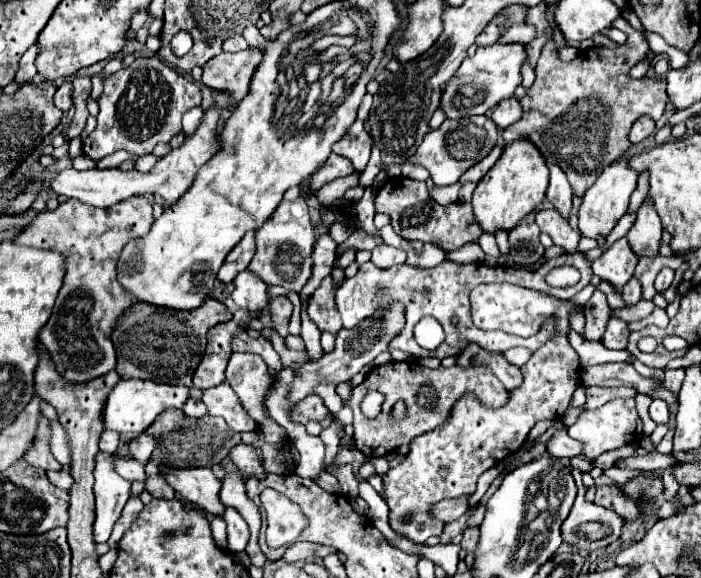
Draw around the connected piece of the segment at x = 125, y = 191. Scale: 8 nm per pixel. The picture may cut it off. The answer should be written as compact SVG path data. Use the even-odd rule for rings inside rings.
M209 107L193 135L189 135L181 147L171 149L163 159L157 161L157 165L149 173L139 171L121 171L119 167L111 169L91 169L91 171L77 171L73 167L59 171L51 179L51 191L65 197L75 197L87 205L93 207L111 207L127 197L133 195L147 195L147 193L159 193L167 205L173 205L195 181L197 171L217 153L221 147L221 137L217 131L219 111L215 107Z

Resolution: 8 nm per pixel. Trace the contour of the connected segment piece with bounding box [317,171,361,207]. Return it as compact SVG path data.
M351 173L349 177L343 177L343 179L337 179L337 181L331 181L327 185L323 185L319 191L317 191L317 199L319 203L323 203L325 207L331 207L331 203L339 197L343 197L343 193L349 189L349 187L355 187L359 185L359 175L361 173Z

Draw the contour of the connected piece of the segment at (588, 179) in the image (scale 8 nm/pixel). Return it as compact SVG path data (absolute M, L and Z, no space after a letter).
M617 17L613 27L627 35L623 45L615 49L591 47L581 51L577 59L569 63L557 57L557 45L549 39L535 67L537 79L527 95L519 101L523 107L523 117L503 131L505 143L527 139L547 161L561 165L561 169L567 173L573 193L579 197L597 181L607 165L627 151L631 145L629 129L637 117L647 113L657 121L667 103L663 77L645 75L643 79L631 79L629 75L629 69L649 51L645 37L623 17Z

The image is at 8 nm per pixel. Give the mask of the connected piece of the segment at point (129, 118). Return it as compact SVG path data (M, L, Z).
M139 57L129 67L103 79L103 95L99 99L101 111L97 115L97 127L85 139L83 153L87 157L91 157L93 161L99 161L105 155L125 149L127 141L141 141L143 145L147 145L147 153L133 153L133 155L137 155L137 157L149 155L151 149L155 147L155 143L159 143L159 141L169 143L171 137L175 137L179 133L183 113L187 113L187 109L193 109L197 105L201 105L201 93L199 93L199 87L195 85L195 81L181 77L177 71L173 71L169 65L165 65L159 57Z

